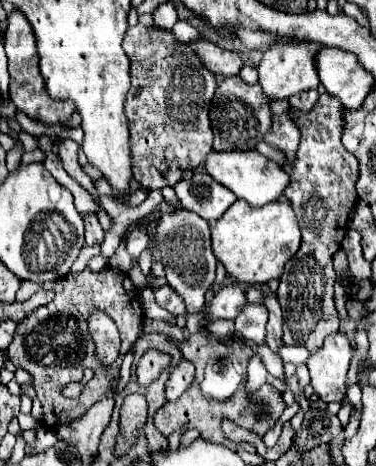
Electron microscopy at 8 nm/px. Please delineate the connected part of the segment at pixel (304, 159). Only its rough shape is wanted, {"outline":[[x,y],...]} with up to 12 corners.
{"outline":[[321,94],[283,194],[303,234],[277,300],[283,344],[339,330],[333,254],[357,204],[345,108]]}

